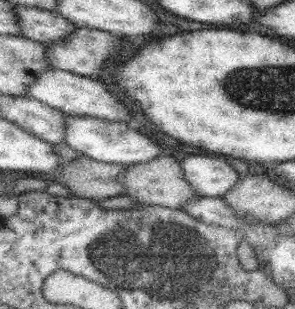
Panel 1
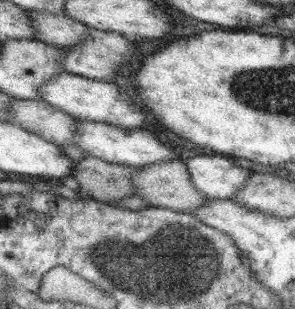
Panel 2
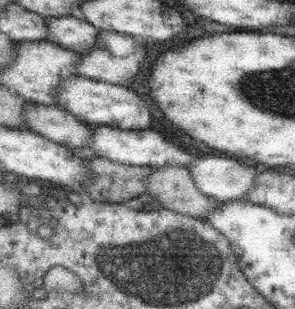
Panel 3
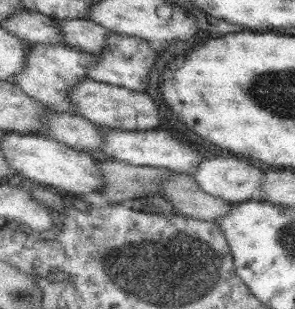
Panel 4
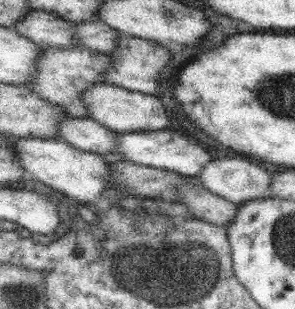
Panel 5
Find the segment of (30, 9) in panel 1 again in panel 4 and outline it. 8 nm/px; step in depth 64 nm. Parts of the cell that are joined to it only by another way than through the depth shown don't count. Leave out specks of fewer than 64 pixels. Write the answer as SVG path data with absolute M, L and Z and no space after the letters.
M65 18L65 20L57 20L61 24L63 36L61 42L69 48L81 50L85 54L91 56L99 56L105 50L105 42L107 36L111 34L111 30L103 28L101 24L95 24L93 20L85 18Z

